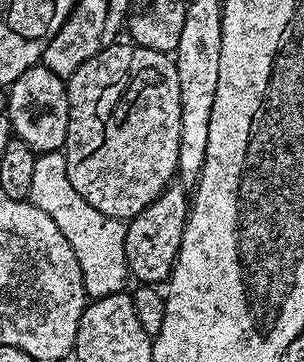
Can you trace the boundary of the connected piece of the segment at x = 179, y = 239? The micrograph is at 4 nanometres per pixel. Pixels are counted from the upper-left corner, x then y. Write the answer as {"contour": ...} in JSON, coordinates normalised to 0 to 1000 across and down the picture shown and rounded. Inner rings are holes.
{"contour":[[[572,503],[461,586],[421,610],[411,635],[411,721],[424,762],[477,790],[530,790],[553,776],[602,669],[609,619],[622,610],[625,544],[592,506]]]}

